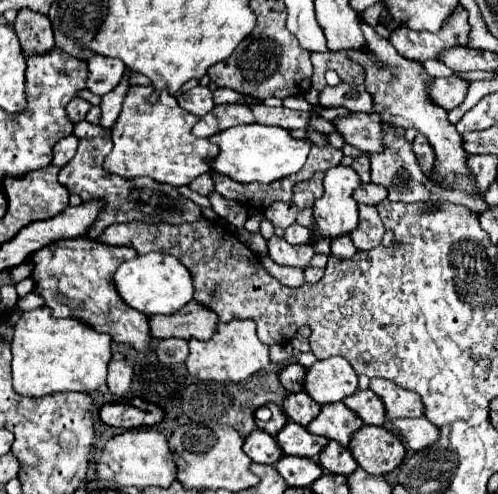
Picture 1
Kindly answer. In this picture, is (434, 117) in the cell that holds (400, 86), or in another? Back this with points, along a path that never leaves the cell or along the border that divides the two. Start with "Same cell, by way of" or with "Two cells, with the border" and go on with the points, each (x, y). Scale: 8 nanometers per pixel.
Same cell, by way of (414, 104)

